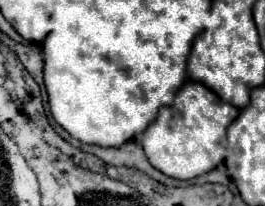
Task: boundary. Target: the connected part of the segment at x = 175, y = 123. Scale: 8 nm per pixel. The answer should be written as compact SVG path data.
M187 82L175 96L171 106L163 106L159 110L157 120L143 134L143 150L151 164L177 180L197 178L215 166L219 166L225 158L227 150L227 126L237 118L239 110L227 102L221 102L215 92L199 82Z

